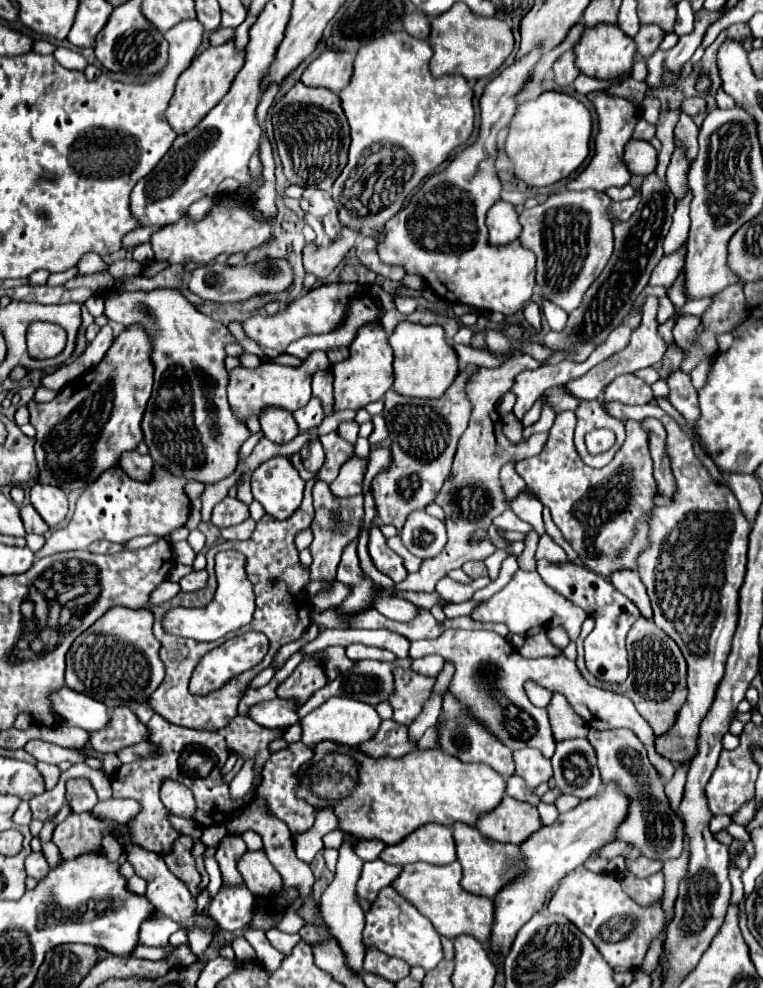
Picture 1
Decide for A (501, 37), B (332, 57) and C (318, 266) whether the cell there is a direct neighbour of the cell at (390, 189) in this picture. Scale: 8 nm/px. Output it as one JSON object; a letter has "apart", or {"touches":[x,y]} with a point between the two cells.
{"A":{"touches":[444,74]},"B":{"touches":[350,76]},"C":{"touches":[352,229]}}

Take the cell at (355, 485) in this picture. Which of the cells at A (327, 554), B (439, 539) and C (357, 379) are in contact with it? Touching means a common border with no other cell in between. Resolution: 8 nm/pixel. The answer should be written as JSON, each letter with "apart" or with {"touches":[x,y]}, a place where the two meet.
{"A":{"touches":[342,497]},"B":"apart","C":"apart"}

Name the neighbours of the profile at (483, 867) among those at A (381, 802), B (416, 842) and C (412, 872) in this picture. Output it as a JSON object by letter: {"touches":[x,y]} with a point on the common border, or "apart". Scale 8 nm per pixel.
{"A":{"touches":[463,822]},"B":{"touches":[454,842]},"C":{"touches":[464,888]}}

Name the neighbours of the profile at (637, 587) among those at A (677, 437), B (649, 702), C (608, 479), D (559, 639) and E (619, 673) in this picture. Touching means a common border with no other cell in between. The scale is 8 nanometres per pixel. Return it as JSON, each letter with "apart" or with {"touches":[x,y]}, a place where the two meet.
{"A":{"touches":[646,593]},"B":{"touches":[646,618]},"C":{"touches":[623,569]},"D":"apart","E":{"touches":[625,596]}}

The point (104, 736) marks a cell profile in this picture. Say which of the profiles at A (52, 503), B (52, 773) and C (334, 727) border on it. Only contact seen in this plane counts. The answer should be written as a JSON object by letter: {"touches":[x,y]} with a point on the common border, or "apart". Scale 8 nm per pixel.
{"A":"apart","B":"apart","C":"apart"}

